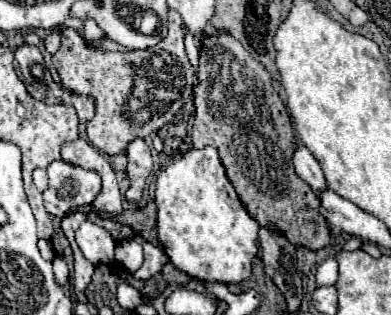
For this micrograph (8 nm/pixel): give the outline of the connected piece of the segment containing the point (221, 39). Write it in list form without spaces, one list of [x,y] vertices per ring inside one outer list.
[[[218,33],[202,41],[198,85],[194,87],[194,93],[196,115],[192,125],[192,143],[194,147],[212,145],[218,149],[226,175],[248,213],[252,217],[276,217],[278,227],[288,233],[288,241],[292,245],[304,245],[314,251],[326,247],[330,243],[330,229],[326,219],[318,213],[320,201],[316,193],[296,175],[292,167],[294,133],[286,105],[272,85],[272,75],[256,59],[252,59],[250,53],[244,51],[242,43],[238,43],[232,35]]]

